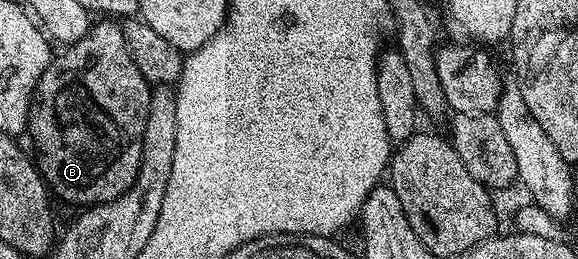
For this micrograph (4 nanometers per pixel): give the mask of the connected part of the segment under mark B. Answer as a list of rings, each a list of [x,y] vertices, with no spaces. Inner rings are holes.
[[[96,21],[86,36],[64,50],[60,58],[52,57],[37,84],[26,133],[31,134],[48,191],[63,202],[88,208],[115,200],[137,180],[153,86],[133,64],[118,21]]]

